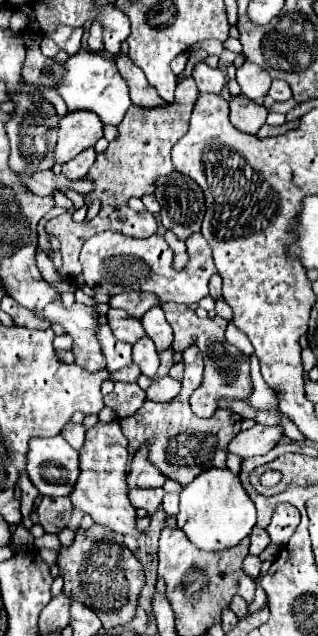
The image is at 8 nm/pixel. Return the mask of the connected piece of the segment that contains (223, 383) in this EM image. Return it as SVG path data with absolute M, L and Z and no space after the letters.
M167 303L163 305L163 311L167 315L167 321L173 329L173 351L185 351L191 345L197 345L203 353L205 359L205 377L203 377L203 385L191 395L189 403L191 403L191 411L197 417L211 417L217 409L219 409L219 401L247 401L251 391L253 391L253 381L249 375L249 357L243 355L237 347L233 347L227 339L225 339L225 329L227 329L227 321L223 317L215 317L215 319L199 319L195 315L193 309L189 309L187 305L179 305L179 303Z

